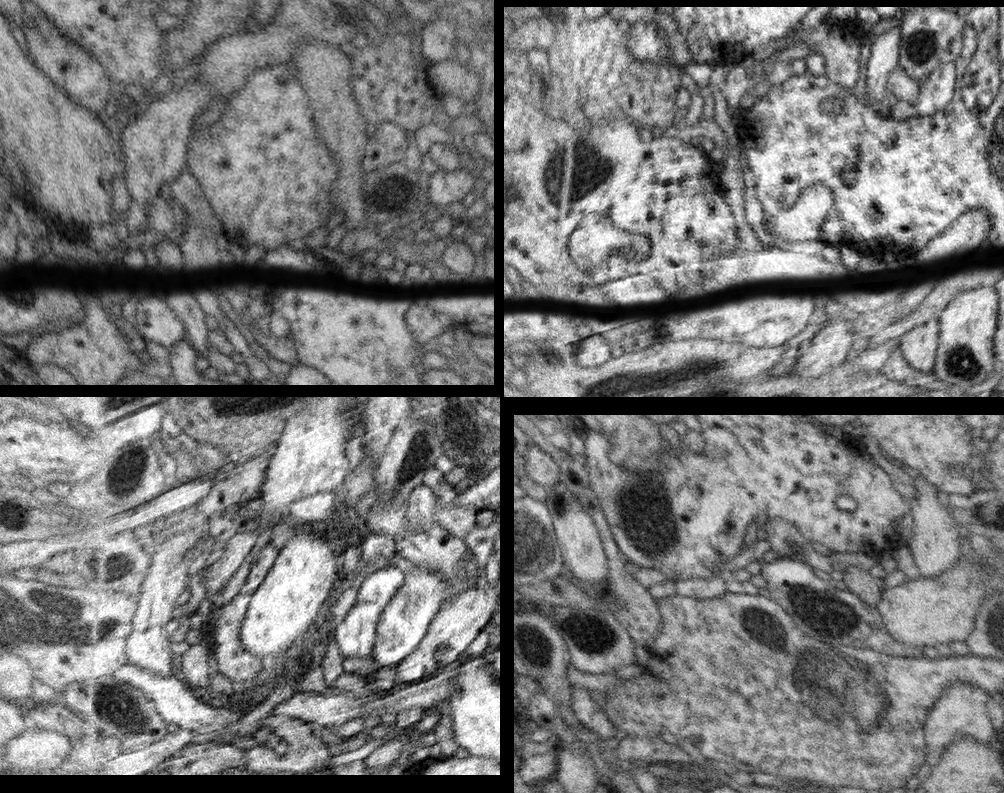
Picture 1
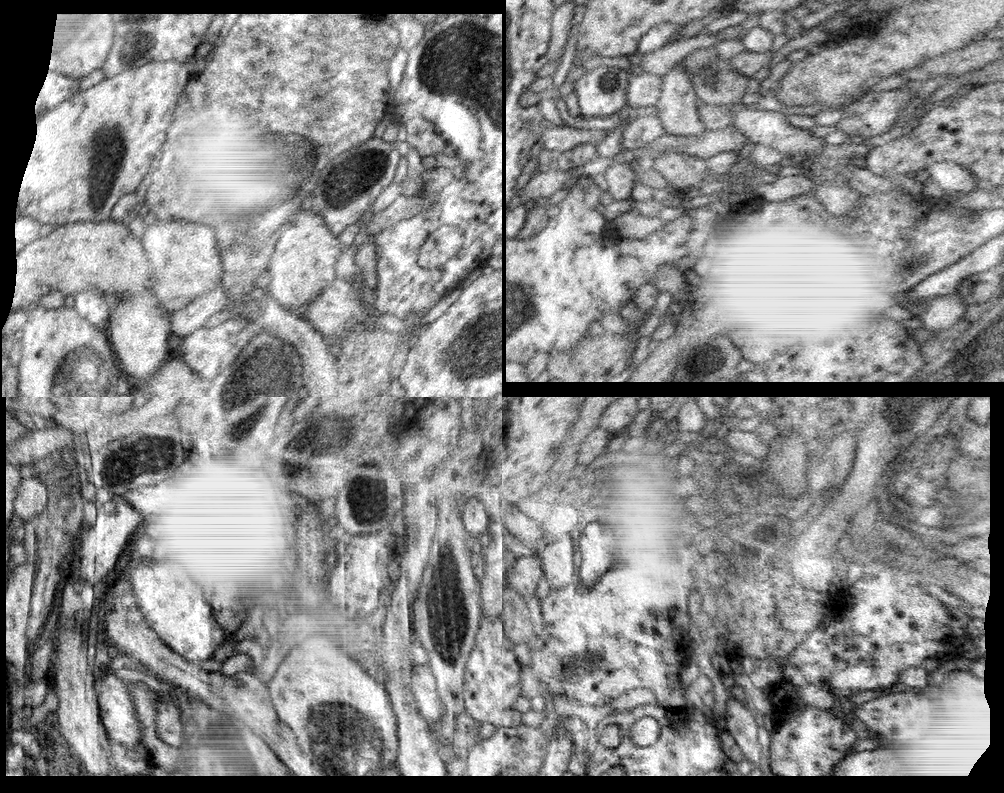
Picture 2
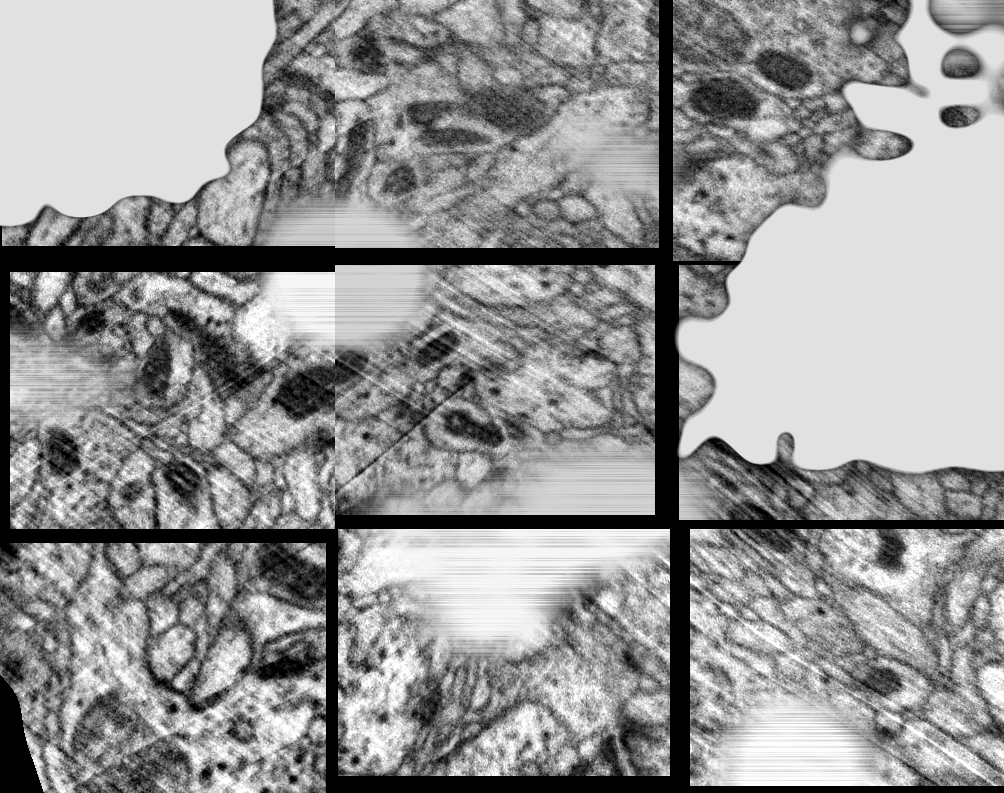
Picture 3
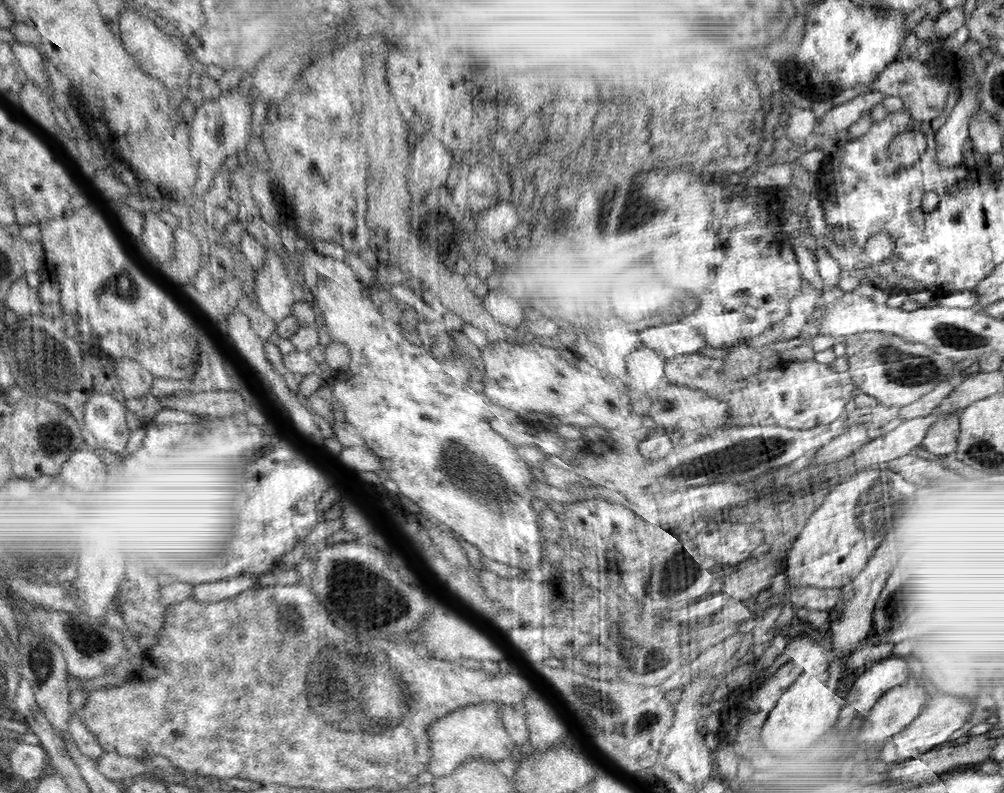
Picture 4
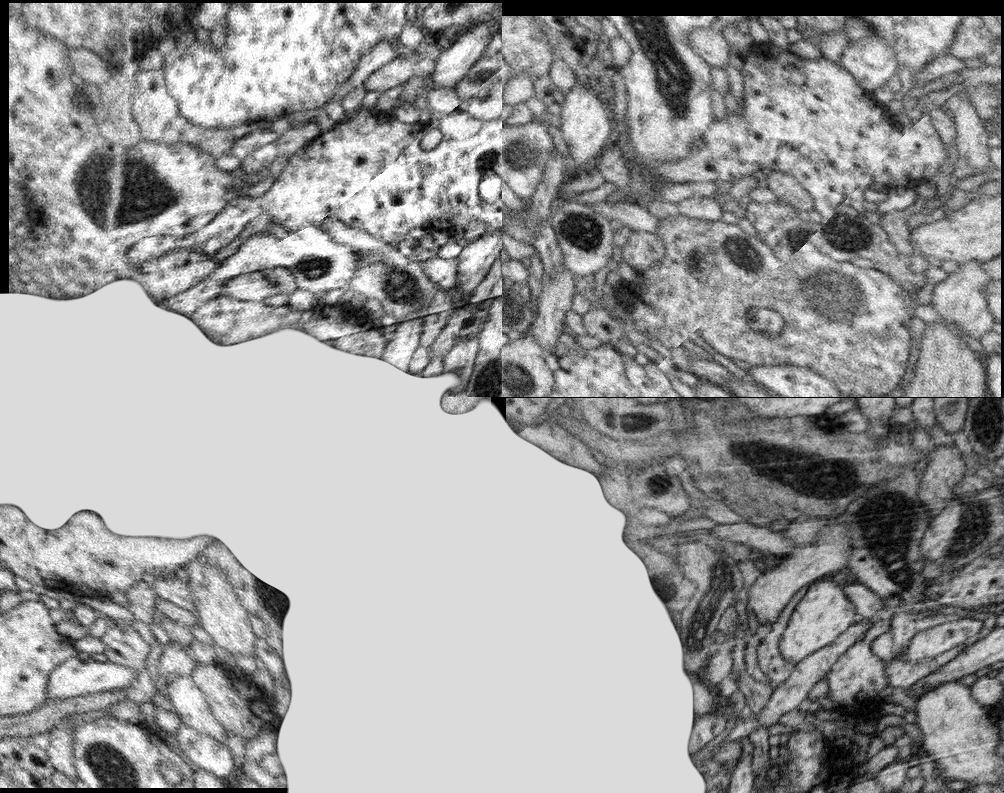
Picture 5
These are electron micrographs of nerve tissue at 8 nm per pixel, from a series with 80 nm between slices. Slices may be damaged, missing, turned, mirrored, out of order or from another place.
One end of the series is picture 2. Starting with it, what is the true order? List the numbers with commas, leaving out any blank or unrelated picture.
2, 4, 1, 3, 5

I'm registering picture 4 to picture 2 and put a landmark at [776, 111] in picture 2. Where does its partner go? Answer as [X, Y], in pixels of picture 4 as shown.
[202, 196]

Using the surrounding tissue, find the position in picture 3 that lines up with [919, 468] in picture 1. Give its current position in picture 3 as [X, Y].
[631, 241]

